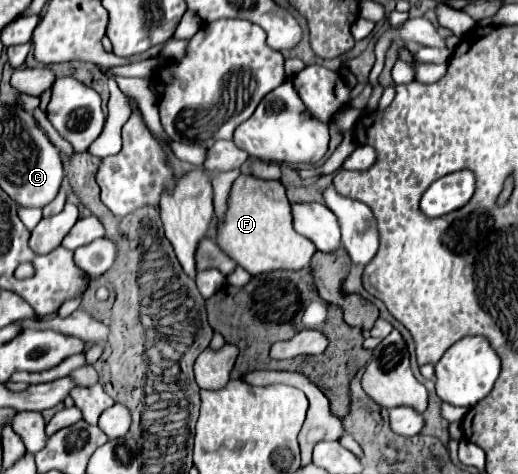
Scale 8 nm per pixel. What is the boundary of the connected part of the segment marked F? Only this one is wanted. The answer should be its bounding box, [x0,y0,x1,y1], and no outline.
[216,174,318,276]

